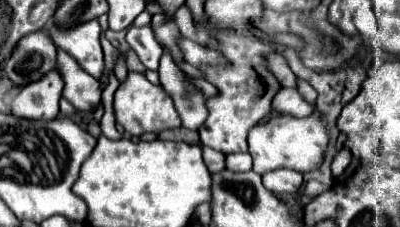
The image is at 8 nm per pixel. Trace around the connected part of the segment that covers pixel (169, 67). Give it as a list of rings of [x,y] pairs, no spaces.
[[[163,54],[157,72],[163,90],[173,98],[175,110],[181,116],[181,126],[187,130],[199,130],[209,114],[205,94],[191,84],[189,76],[171,60],[169,54]]]

